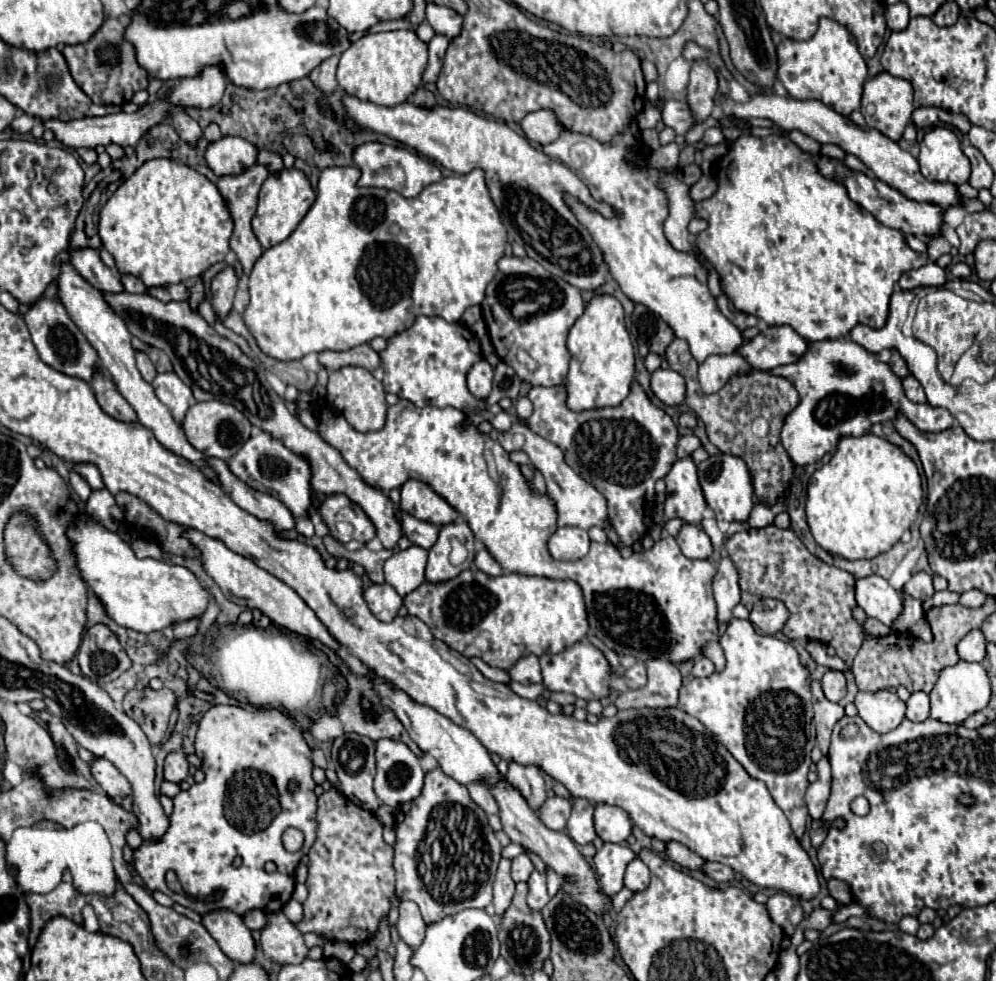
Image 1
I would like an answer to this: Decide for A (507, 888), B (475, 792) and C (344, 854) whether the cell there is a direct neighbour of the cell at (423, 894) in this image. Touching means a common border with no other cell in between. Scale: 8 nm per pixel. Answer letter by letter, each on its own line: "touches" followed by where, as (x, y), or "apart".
A: touches (494, 880)
B: touches (474, 802)
C: touches (394, 871)

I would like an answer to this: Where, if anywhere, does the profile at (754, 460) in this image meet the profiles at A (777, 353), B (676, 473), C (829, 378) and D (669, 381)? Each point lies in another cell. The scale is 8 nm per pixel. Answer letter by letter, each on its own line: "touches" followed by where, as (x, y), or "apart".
A: touches (760, 370)
B: apart
C: touches (787, 415)
D: touches (685, 382)

